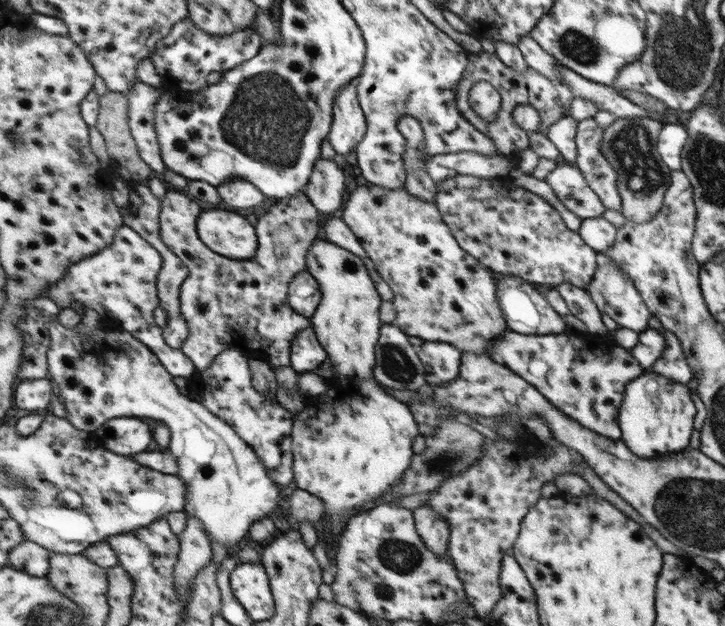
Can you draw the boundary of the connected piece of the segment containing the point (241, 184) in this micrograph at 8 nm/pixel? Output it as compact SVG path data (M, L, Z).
M236 179L216 187L222 200L232 208L252 208L264 200L264 193L248 180Z

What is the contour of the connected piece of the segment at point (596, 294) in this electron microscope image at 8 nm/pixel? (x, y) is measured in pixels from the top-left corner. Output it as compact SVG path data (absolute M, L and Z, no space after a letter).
M602 253L599 254L598 262L599 270L597 270L594 280L584 289L597 310L601 314L608 314L616 322L618 328L628 328L638 334L648 330L647 327L652 314L643 302L628 273L618 266L616 261L612 261L610 257L606 257Z

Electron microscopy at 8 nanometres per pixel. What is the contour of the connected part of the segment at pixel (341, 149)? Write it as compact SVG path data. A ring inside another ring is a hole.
M352 81L336 97L334 120L328 142L337 153L346 156L367 134L367 120L358 100L357 81Z

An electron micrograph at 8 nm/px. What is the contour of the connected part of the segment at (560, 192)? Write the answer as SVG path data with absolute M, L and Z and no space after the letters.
M561 160L544 180L552 187L560 202L580 220L603 216L605 206L588 186L576 164Z

